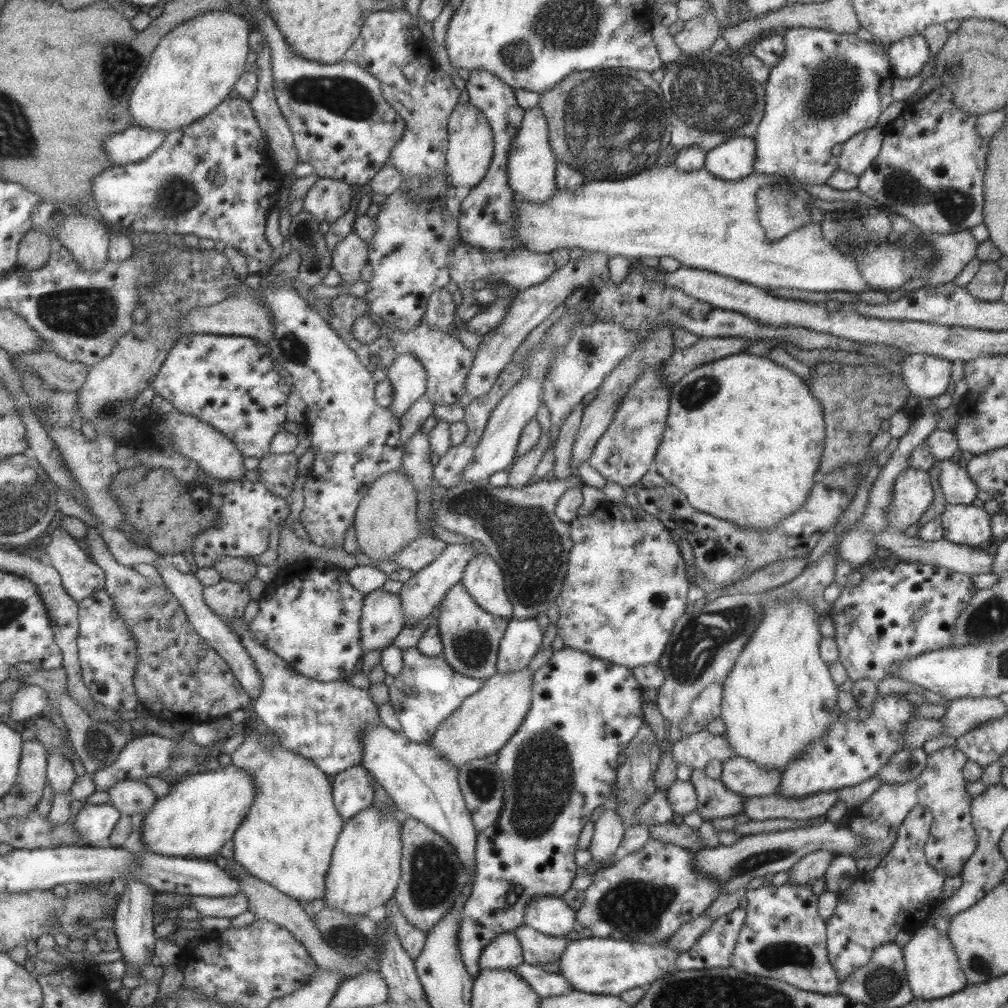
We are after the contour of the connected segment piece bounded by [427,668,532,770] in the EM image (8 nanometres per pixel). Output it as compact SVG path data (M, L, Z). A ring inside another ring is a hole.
M526 668L515 672L504 672L503 674L496 672L493 676L486 678L473 694L464 698L461 704L436 726L434 734L427 740L428 743L440 756L451 762L451 765L457 770L465 762L495 754L519 728L527 712L531 696L531 681L532 672L529 672Z

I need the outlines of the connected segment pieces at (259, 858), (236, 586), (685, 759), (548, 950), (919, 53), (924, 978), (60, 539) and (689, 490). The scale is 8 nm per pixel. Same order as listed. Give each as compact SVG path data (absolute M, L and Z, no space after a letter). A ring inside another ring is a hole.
M248 724L243 741L230 753L231 765L249 775L254 786L252 803L233 832L232 860L253 878L271 885L301 905L319 903L331 851L344 820L333 806L331 785L316 765L280 744L263 747Z
M225 579L202 588L204 603L223 622L231 622L233 617L241 617L249 599L246 583L236 583Z
M705 729L688 734L670 746L670 755L677 765L703 770L707 762L715 759L721 764L734 756L724 735L715 736Z
M519 925L512 930L522 950L523 963L529 965L545 965L559 958L568 938L547 936L527 925Z
M921 35L903 37L886 45L891 71L900 78L916 76L929 60L929 47Z
M922 923L910 932L909 941L902 947L907 985L913 999L936 1000L966 988L968 982L959 969L951 941L946 934L937 933L933 924Z
M56 517L48 529L51 541L49 544L41 546L41 548L49 560L48 565L59 574L63 590L78 603L83 598L91 596L95 590L103 588L103 570L91 561L88 552L83 548L79 540L73 539L59 527L58 519Z
M743 351L715 359L709 363L703 363L670 386L665 428L653 457L652 469L681 491L691 508L699 509L699 512L703 514L711 514L711 517L725 518L727 522L733 522L735 526L739 524L741 530L765 532L801 508L815 484L813 477L818 469L825 435L821 405L809 392L810 390L803 379L783 366L773 363L768 356L758 356Z

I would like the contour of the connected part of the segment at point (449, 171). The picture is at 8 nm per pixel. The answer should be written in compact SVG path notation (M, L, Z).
M457 103L449 113L447 130L446 180L455 188L473 188L483 178L493 156L493 137L488 120L471 103Z

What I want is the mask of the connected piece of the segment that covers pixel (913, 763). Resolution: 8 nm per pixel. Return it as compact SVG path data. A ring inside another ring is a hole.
M922 747L895 751L877 770L874 778L883 783L902 783L917 778L927 758Z

